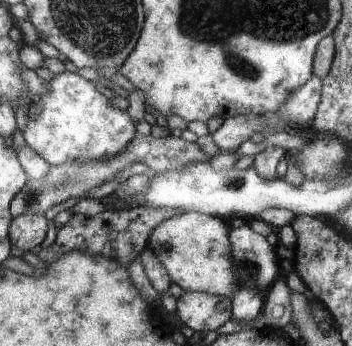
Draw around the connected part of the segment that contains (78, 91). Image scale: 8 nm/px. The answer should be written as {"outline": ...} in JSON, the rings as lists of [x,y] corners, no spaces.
{"outline":[[[66,70],[64,73],[56,74],[54,79],[47,82],[48,87],[50,87],[50,92],[38,95],[38,99],[32,103],[34,105],[36,102],[39,101],[40,105],[42,107],[40,108],[40,113],[38,113],[38,116],[36,116],[35,120],[28,119],[28,125],[24,131],[24,139],[26,144],[28,144],[42,159],[45,159],[51,166],[60,165],[67,161],[92,161],[95,159],[108,159],[109,157],[112,157],[113,155],[116,155],[117,153],[120,153],[132,139],[134,139],[134,136],[136,135],[136,125],[132,123],[132,117],[130,117],[130,114],[127,111],[118,111],[118,109],[112,109],[110,107],[110,101],[94,87],[94,84],[90,82],[90,80],[86,80],[82,76],[79,76],[78,74],[73,74]]]}

